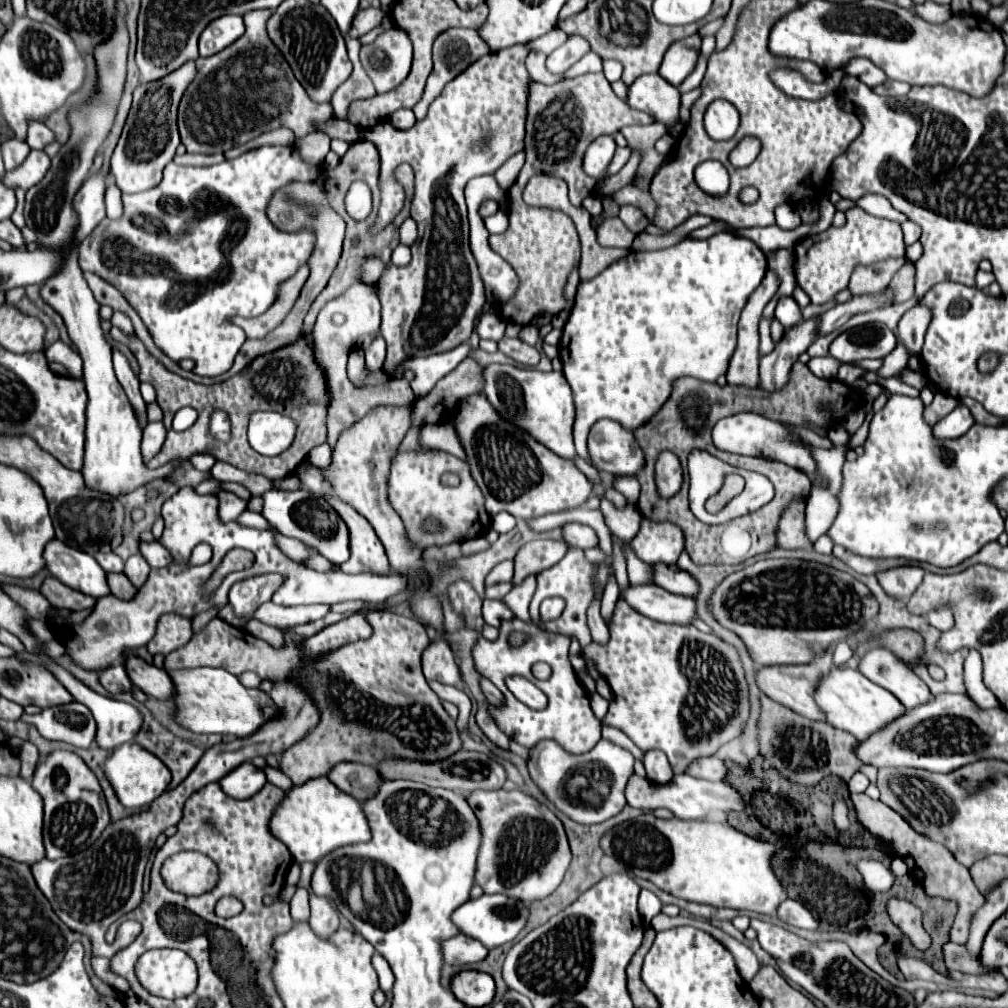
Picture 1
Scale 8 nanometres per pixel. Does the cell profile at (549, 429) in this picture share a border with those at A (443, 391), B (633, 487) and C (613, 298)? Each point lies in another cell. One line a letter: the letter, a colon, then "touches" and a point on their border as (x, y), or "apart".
A: touches (482, 379)
B: apart
C: touches (574, 410)

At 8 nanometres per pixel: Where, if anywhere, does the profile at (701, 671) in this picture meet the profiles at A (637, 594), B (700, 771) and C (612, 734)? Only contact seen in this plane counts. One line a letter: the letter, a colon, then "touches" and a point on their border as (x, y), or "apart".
A: touches (650, 617)
B: touches (696, 759)
C: touches (626, 735)

